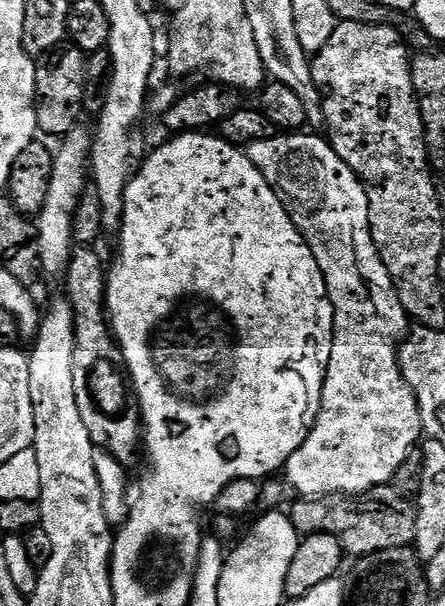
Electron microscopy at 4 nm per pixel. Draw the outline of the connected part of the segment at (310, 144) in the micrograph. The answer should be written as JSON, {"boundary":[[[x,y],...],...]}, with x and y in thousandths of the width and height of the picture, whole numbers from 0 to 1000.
{"boundary":[[[627,218],[620,219],[616,228],[564,234],[551,244],[560,264],[569,264],[569,271],[587,284],[587,290],[596,290],[604,310],[613,310],[622,330],[631,330],[640,350],[649,350],[658,370],[672,378],[672,388],[676,388],[683,399],[694,403],[694,409],[703,416],[703,429],[712,429],[712,442],[721,442],[721,455],[735,470],[735,487],[748,502],[748,515],[753,517],[753,540],[744,556],[744,586],[739,587],[735,612],[726,622],[726,645],[721,647],[721,667],[712,680],[712,693],[690,711],[690,723],[676,733],[676,739],[667,739],[667,746],[658,746],[658,752],[649,752],[640,771],[640,784],[645,782],[645,789],[640,787],[643,800],[652,807],[656,802],[667,812],[665,817],[685,822],[724,822],[730,815],[769,815],[773,818],[818,815],[822,809],[834,809],[843,802],[872,800],[885,790],[892,772],[901,772],[906,761],[930,744],[924,741],[930,739],[933,728],[937,728],[937,736],[951,716],[951,701],[946,700],[946,686],[937,673],[933,650],[919,640],[919,634],[897,606],[897,573],[919,550],[919,526],[888,480],[888,465],[874,455],[874,449],[838,403],[834,371],[829,370],[825,309],[809,300],[804,290],[784,277],[784,271],[775,271],[775,264],[766,264],[766,257],[757,257],[757,251],[744,236],[735,233],[733,226],[717,223],[715,228],[708,221],[715,219]]]}

